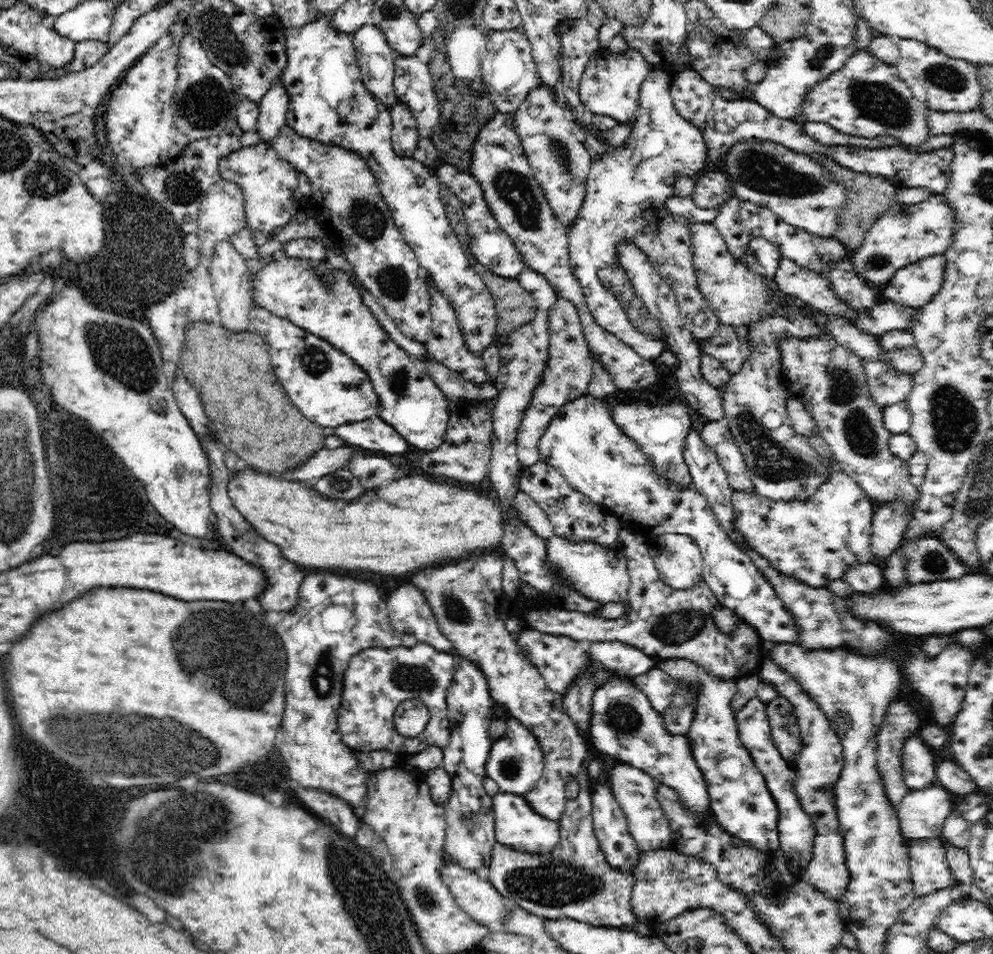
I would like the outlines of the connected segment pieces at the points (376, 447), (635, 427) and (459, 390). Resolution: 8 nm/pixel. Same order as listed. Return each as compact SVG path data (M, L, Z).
M379 416L337 426L335 434L356 449L377 451L384 456L392 457L414 452L414 446Z
M676 398L670 404L667 405L617 405L611 408L612 418L615 423L620 427L620 430L631 438L638 448L647 456L649 464L653 466L653 471L656 474L664 476L664 480L677 484L680 489L692 488L692 475L690 475L690 469L682 457L682 448L686 444L686 436L692 428L692 418L690 417L690 407L684 402L685 398Z
M428 356L428 360L423 360L420 364L452 404L462 401L475 403L488 398L497 402L498 389L490 382L484 385L472 385L460 373L450 370L432 356Z

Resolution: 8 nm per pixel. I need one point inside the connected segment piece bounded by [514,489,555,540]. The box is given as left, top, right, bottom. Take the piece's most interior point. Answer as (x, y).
(530, 512)

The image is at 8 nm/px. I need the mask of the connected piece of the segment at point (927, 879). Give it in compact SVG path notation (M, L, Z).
M940 836L930 837L921 840L909 840L910 856L910 878L916 897L928 897L929 894L936 893L937 890L953 888L954 885L960 887L953 875L946 858L946 848Z

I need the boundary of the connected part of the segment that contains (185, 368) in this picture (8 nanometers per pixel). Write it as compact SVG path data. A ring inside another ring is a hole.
M192 321L185 326L178 369L200 392L206 412L212 418L212 424L220 426L218 434L222 436L222 444L228 450L236 452L242 460L246 460L248 466L254 466L257 472L280 477L291 468L297 467L303 460L324 449L325 436L322 433L323 427L308 420L284 394L284 388L280 386L274 368L270 364L268 348L265 338L256 332L231 331L222 322Z

